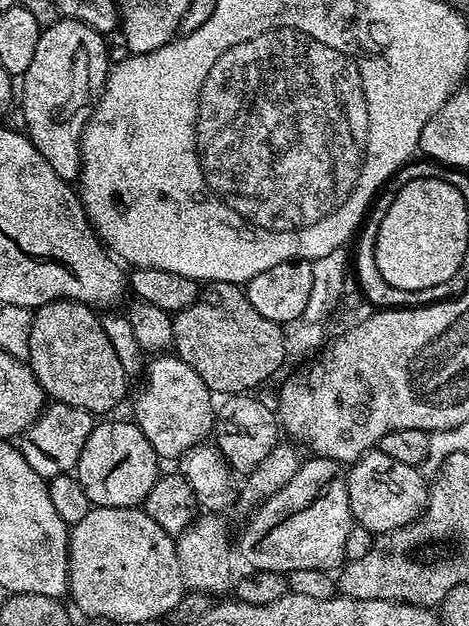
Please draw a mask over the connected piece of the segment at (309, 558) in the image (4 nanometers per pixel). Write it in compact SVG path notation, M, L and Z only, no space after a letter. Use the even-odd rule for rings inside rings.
M333 482L333 486L329 486L329 498L321 498L321 502L313 506L313 510L305 510L305 514L297 514L297 518L293 518L293 522L285 522L281 530L273 530L273 534L269 534L269 538L265 538L265 542L257 546L257 554L253 554L253 559L248 565L254 571L288 572L299 568L332 571L333 558L341 560L345 557L342 541L353 525L353 514L349 510L345 482Z

